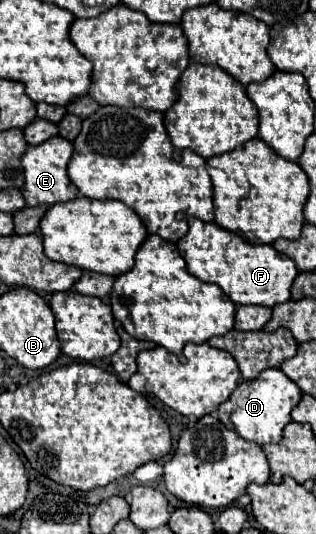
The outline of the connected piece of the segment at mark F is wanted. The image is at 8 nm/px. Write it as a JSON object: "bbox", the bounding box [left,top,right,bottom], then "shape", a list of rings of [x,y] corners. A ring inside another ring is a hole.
{"bbox":[177,221,297,307],"shape":[[[191,221],[185,237],[177,241],[177,249],[187,263],[191,275],[201,281],[215,283],[235,305],[265,305],[273,307],[291,297],[289,289],[297,277],[297,265],[273,245],[253,245],[241,235],[231,233],[217,223]]]}

